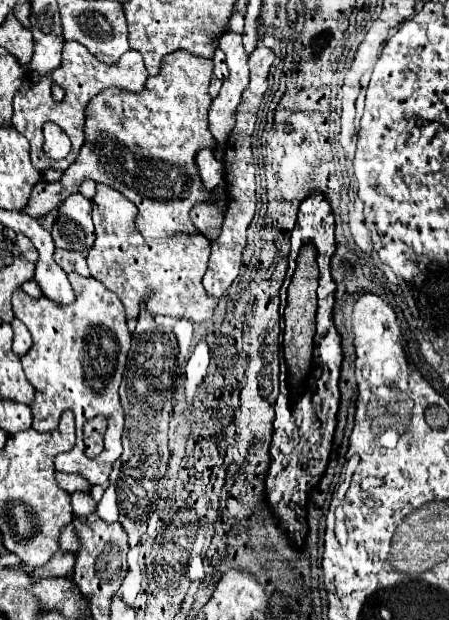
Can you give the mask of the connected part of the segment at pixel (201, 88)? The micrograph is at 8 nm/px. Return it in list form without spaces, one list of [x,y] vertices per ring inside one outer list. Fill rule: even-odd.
[[[175,51],[163,59],[161,73],[149,77],[141,93],[129,93],[119,87],[111,87],[105,89],[103,95],[95,95],[85,111],[87,115],[85,143],[79,151],[79,157],[75,159],[75,163],[71,163],[71,167],[63,171],[63,177],[59,181],[55,183],[39,181],[33,187],[31,201],[23,209],[23,213],[31,215],[33,219],[39,219],[47,211],[57,209],[67,199],[67,195],[75,193],[83,179],[93,179],[95,183],[111,185],[137,205],[139,215],[135,217],[135,225],[147,241],[175,233],[195,233],[197,229],[189,219],[189,209],[191,205],[207,201],[211,197],[211,193],[205,191],[195,167],[195,153],[205,147],[209,149],[215,143],[213,135],[207,129],[207,111],[211,105],[207,89],[211,75],[213,75],[211,59],[195,57],[189,51]]]

